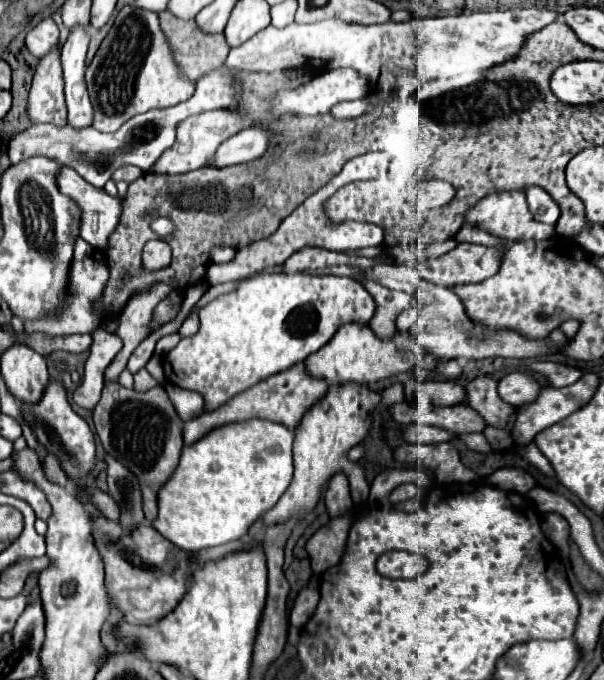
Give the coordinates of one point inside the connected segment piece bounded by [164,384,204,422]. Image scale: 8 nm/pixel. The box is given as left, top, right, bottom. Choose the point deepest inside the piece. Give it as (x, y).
(188, 404)

